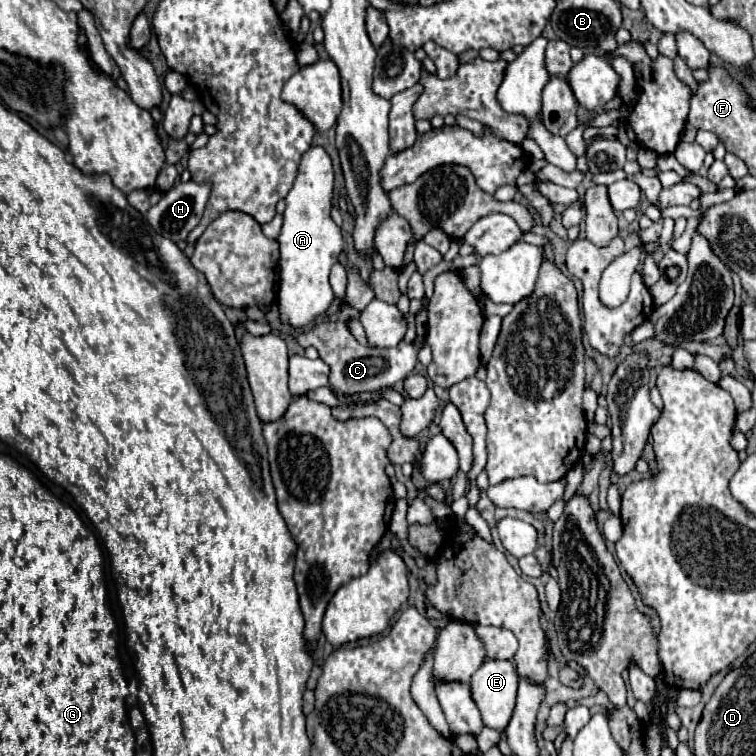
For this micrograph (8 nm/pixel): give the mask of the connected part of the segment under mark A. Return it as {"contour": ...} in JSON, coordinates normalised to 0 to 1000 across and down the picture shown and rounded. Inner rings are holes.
{"contour":[[[425,192],[409,194],[398,213],[390,242],[377,261],[377,282],[374,282],[374,303],[369,311],[372,324],[372,343],[369,343],[369,388],[366,388],[366,406],[372,419],[390,430],[401,433],[411,422],[425,419],[438,398],[440,385],[435,377],[435,358],[448,345],[448,335],[454,329],[451,303],[438,290],[440,274],[440,216],[433,200]]]}

